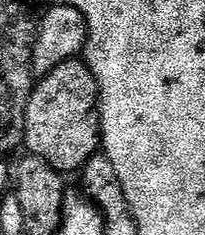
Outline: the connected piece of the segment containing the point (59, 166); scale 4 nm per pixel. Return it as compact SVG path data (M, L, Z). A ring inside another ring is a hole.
M85 61L65 62L37 79L24 116L24 146L33 157L44 160L56 171L78 172L99 153L101 137L98 85Z

